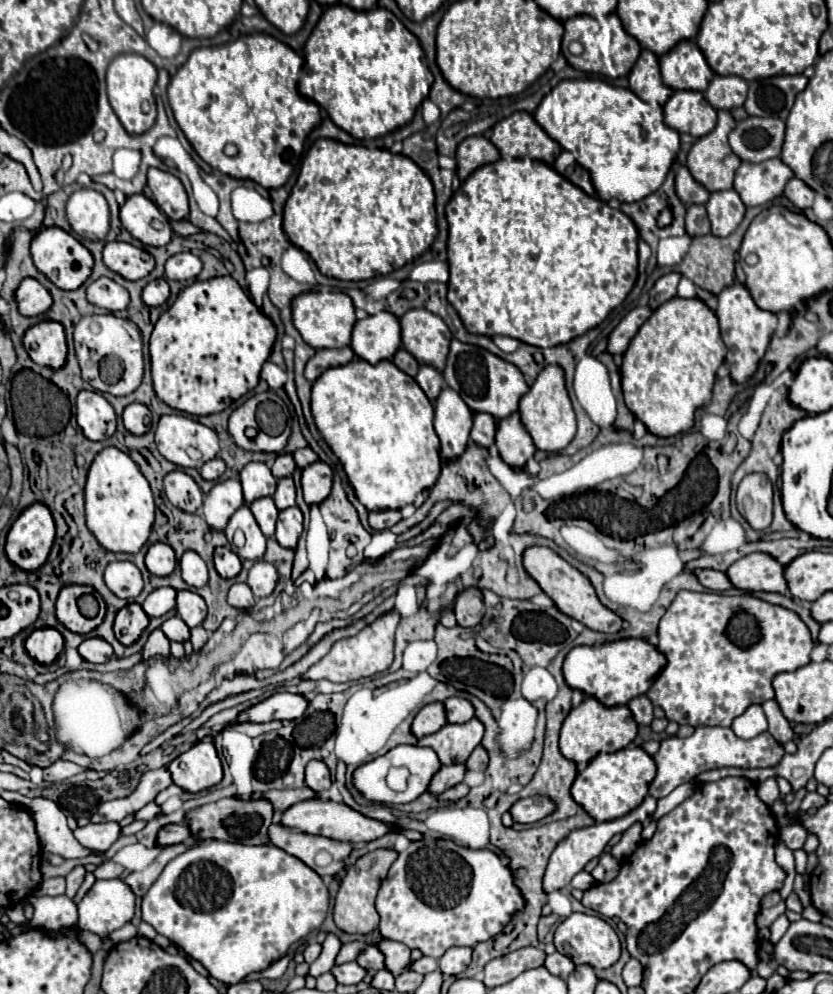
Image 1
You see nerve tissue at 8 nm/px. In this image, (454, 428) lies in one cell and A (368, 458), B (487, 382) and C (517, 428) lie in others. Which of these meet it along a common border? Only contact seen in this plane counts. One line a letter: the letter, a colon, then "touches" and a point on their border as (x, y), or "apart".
A: touches (436, 434)
B: touches (460, 397)
C: apart

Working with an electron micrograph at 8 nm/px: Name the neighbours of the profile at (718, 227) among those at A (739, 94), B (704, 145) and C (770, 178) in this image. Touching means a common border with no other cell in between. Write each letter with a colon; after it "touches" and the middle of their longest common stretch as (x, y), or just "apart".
A: apart
B: touches (721, 190)
C: touches (739, 196)

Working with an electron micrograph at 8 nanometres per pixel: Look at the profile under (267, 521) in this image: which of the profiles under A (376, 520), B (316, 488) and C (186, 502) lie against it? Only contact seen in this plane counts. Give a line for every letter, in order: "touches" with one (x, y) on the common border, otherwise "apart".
A: apart
B: apart
C: apart

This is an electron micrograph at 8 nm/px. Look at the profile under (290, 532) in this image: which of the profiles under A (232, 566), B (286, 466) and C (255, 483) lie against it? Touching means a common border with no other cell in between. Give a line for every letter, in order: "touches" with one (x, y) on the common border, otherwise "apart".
A: apart
B: apart
C: apart

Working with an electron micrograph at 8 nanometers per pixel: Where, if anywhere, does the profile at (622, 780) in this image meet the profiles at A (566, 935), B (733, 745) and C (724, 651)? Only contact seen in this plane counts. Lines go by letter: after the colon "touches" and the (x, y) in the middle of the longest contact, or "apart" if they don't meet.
A: apart
B: touches (654, 776)
C: apart

